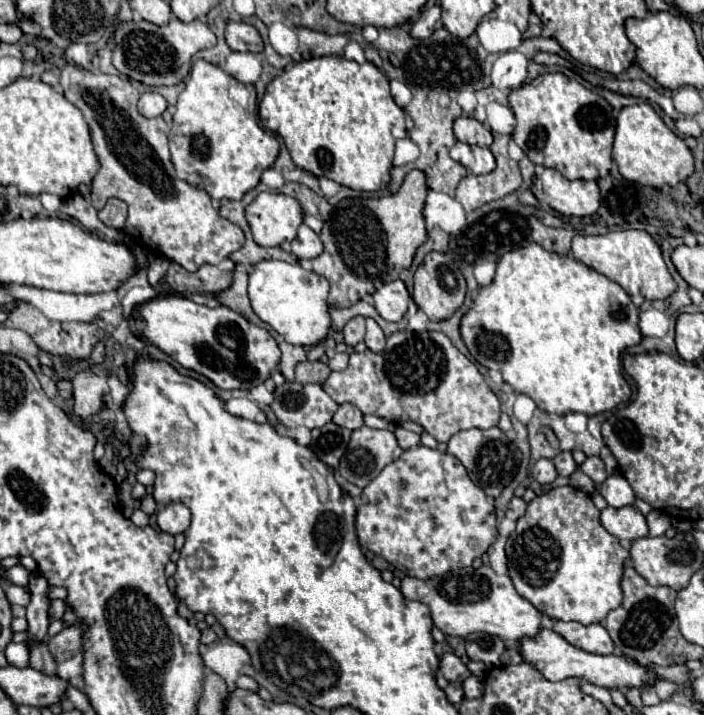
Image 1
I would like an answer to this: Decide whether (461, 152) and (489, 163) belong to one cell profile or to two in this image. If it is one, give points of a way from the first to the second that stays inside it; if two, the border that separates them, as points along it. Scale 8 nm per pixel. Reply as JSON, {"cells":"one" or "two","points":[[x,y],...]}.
{"cells":"one","points":[[481,169]]}

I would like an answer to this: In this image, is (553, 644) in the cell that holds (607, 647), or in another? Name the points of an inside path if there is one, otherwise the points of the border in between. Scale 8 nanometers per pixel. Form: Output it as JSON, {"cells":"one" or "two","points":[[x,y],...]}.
{"cells":"two","points":[[552,629],[564,637],[568,643],[574,645],[574,647],[588,651],[588,653],[600,655],[615,653]]}

